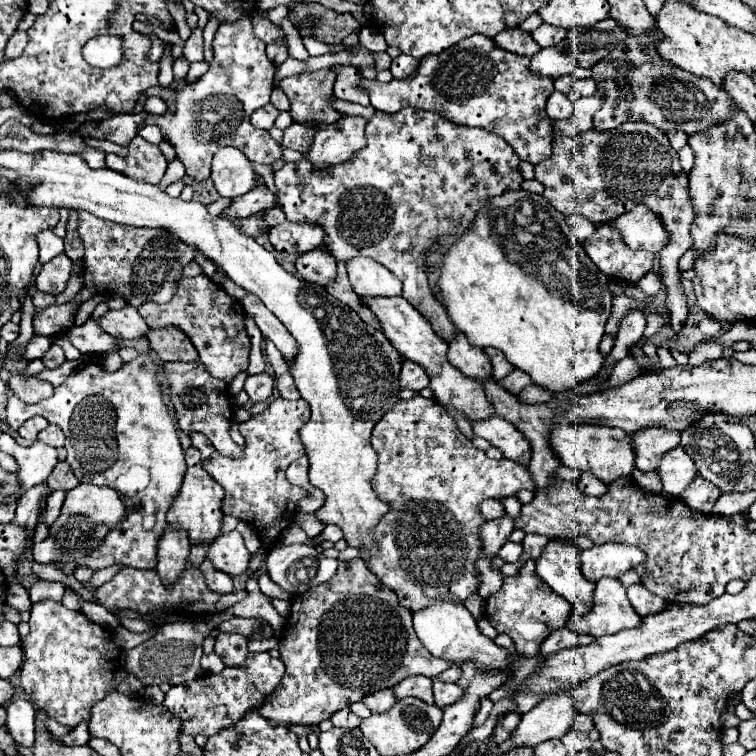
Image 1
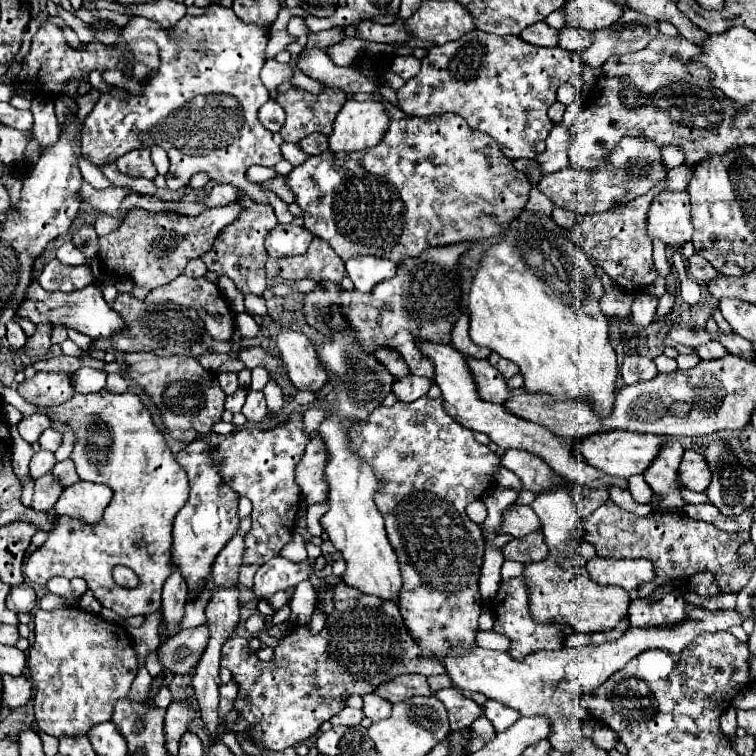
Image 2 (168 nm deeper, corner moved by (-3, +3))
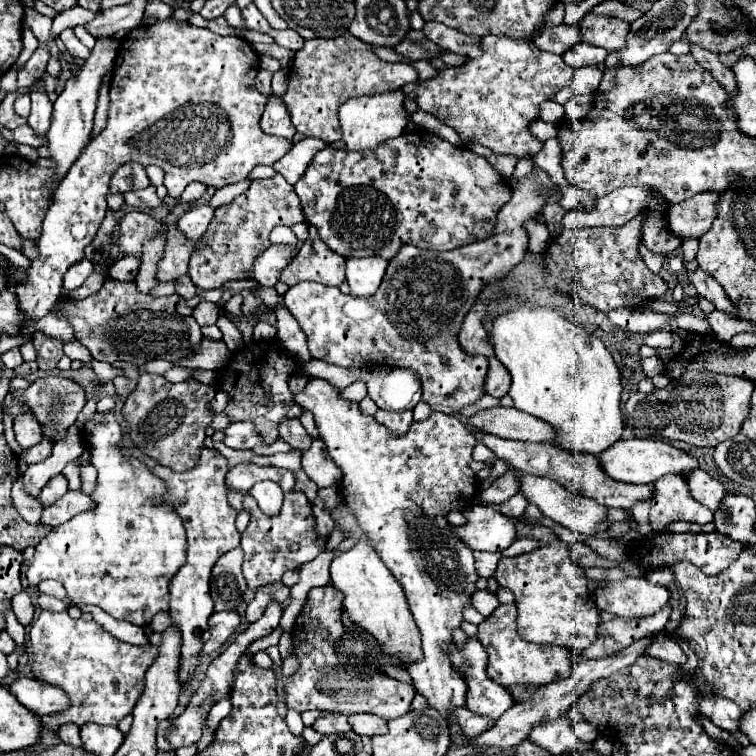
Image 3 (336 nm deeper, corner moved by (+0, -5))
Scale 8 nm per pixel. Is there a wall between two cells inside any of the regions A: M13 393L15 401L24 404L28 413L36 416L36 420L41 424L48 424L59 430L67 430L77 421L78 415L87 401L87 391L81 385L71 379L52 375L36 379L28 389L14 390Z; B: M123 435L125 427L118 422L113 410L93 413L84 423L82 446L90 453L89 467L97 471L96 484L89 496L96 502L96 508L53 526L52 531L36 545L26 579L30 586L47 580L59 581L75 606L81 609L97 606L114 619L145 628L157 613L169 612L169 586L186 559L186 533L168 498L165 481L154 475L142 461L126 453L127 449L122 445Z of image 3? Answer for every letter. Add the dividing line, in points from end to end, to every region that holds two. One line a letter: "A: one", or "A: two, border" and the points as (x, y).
A: one
B: one

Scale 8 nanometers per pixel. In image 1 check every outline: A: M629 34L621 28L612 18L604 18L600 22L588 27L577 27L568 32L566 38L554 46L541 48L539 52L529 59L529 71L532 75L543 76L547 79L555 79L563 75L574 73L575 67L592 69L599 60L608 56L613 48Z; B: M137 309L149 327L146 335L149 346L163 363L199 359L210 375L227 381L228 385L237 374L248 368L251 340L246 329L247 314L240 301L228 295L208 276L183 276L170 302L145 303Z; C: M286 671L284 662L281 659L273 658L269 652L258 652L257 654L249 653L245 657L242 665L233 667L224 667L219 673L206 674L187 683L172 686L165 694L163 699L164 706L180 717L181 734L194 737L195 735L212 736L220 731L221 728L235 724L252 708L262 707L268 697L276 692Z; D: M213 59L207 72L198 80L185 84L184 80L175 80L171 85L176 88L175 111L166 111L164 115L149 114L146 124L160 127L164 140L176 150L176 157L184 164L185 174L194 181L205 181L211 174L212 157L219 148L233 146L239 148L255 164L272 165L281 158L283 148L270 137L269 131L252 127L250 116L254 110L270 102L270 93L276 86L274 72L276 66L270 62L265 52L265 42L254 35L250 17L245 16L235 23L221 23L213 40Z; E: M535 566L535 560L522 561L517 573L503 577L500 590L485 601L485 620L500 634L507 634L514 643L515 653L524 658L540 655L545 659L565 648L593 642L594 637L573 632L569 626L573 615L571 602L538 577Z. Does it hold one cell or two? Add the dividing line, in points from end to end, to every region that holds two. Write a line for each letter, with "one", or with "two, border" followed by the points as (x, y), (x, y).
A: one
B: two, border (149, 329), (168, 326), (177, 327), (188, 338), (199, 358)
C: one
D: one
E: two, border (568, 625), (566, 624), (554, 629), (541, 642), (538, 649), (539, 654)

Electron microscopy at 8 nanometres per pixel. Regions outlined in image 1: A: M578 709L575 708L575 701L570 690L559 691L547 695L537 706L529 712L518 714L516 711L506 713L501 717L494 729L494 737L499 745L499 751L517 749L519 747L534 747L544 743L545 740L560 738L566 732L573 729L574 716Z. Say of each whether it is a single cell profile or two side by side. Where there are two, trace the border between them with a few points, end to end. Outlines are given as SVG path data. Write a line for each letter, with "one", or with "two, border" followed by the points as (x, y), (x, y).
A: two, border (521, 714), (519, 723), (509, 740), (498, 744)

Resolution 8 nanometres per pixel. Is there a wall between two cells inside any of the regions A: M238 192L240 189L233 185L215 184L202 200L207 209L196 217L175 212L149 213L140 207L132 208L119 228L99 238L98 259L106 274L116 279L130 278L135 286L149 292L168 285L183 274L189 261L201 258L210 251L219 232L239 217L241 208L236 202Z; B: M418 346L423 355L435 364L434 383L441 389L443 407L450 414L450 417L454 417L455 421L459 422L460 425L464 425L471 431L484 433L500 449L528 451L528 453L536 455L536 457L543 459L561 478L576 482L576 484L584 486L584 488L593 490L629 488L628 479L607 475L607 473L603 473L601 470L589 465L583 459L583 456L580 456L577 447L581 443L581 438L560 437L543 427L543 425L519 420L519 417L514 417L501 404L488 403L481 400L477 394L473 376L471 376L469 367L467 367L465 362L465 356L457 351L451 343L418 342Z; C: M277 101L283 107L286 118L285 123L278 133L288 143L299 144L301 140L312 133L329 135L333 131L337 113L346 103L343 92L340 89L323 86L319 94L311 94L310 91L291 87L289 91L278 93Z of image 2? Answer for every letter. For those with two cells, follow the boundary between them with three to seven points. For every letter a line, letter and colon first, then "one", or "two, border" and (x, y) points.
A: two, border (235, 202), (232, 201), (222, 206), (207, 209)
B: one
C: one

